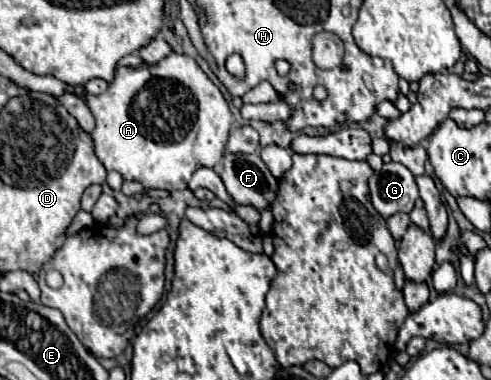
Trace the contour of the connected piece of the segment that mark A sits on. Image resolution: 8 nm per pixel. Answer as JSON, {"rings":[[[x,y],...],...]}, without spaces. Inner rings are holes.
{"rings":[[[169,53],[159,63],[141,63],[139,67],[117,67],[115,81],[101,95],[81,91],[97,125],[91,133],[95,141],[95,155],[107,171],[119,171],[123,179],[141,181],[147,189],[185,189],[193,171],[201,165],[215,167],[225,151],[229,129],[235,119],[225,105],[221,91],[199,69],[193,57]]]}

